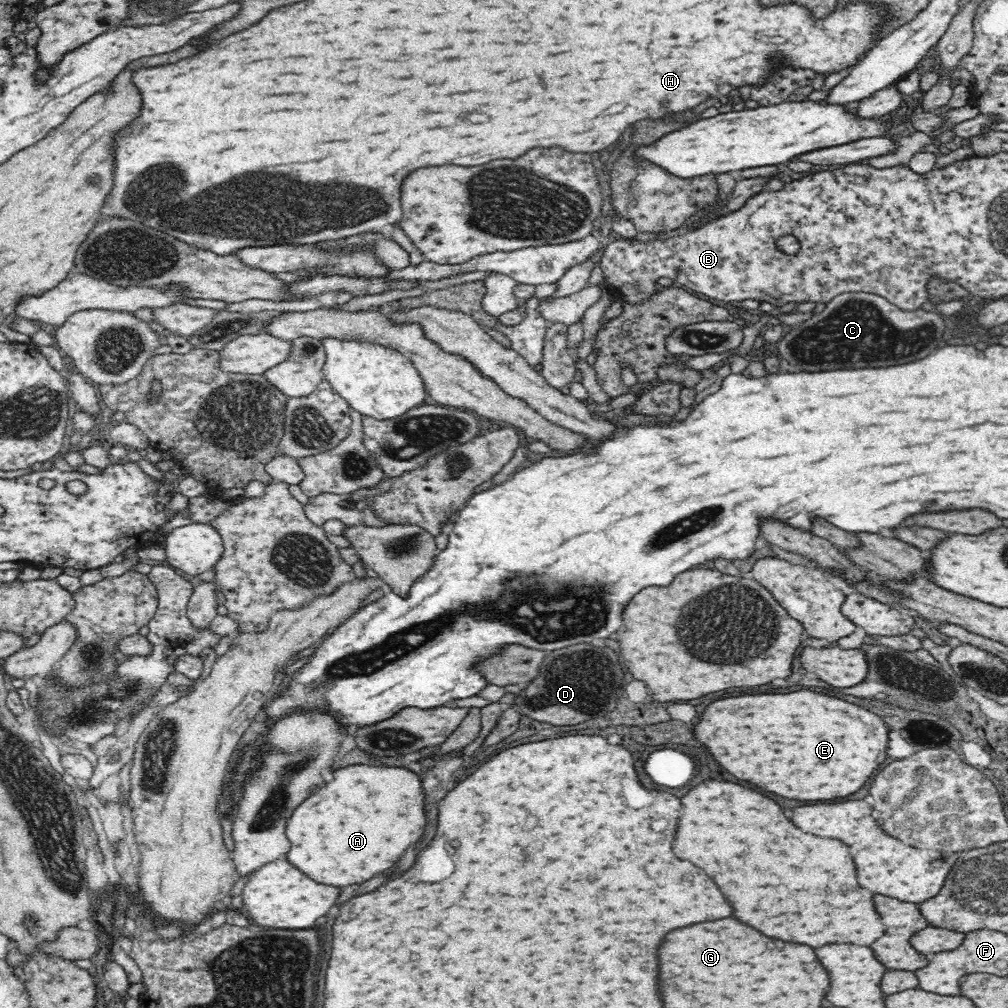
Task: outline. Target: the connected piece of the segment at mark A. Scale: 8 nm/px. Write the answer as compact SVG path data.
M388 765L346 766L294 810L286 826L292 842L286 859L320 884L360 884L392 868L406 848L420 840L424 826L424 790L412 770Z

